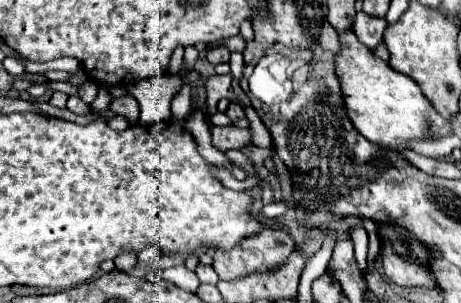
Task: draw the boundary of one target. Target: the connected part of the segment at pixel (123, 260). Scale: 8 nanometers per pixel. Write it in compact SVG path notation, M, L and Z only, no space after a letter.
M125 252L125 254L119 254L119 256L115 258L115 266L117 266L119 270L123 270L123 272L131 270L135 264L137 264L137 254Z

